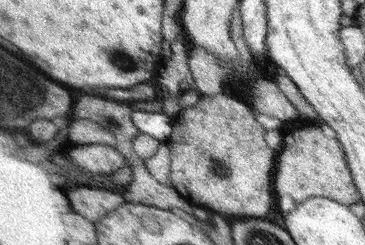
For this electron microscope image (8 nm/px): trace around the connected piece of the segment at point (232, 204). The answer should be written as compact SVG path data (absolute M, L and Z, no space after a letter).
M220 93L219 95L215 95L213 98L206 96L201 97L199 101L191 108L183 110L177 117L175 117L174 132L172 133L171 137L169 137L169 141L167 141L166 144L169 147L171 153L172 185L183 197L185 197L185 199L188 199L192 204L216 212L221 216L227 214L231 215L233 218L251 216L266 219L267 215L271 213L271 209L273 209L273 203L277 201L276 194L274 193L274 176L275 169L277 167L277 156L279 153L277 151L273 151L267 145L266 129L256 120L254 113L255 111L238 97L233 98L229 94Z

